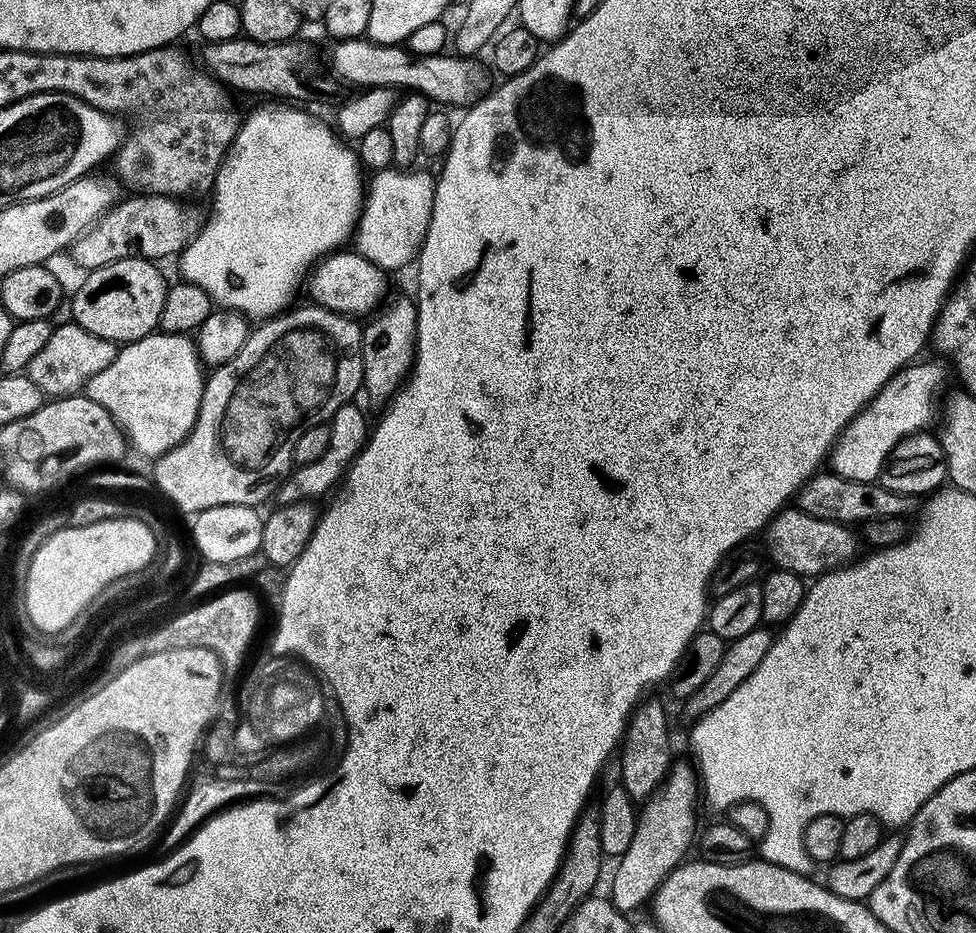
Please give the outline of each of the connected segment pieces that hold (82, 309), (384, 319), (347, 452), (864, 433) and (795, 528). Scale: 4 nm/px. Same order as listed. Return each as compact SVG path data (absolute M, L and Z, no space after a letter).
M138 255L89 271L72 296L71 319L82 330L123 346L157 331L169 285L151 259Z
M411 295L390 296L363 321L360 334L360 361L364 363L362 388L365 393L368 391L368 396L374 403L381 403L380 405L396 395L416 358L415 299Z
M355 403L344 404L332 415L328 422L329 442L325 454L321 458L311 463L295 467L284 479L281 488L276 492L276 498L281 505L297 504L315 501L314 498L326 493L332 486L333 488L343 479L348 465L356 459L357 453L364 447L368 437L368 425L363 412Z
M923 360L895 372L878 395L846 425L830 453L830 468L833 473L842 478L853 479L854 482L879 481L894 446L929 427L932 415L935 412L937 415L938 412L936 395L945 391L944 379L947 378L949 369L944 369L936 360Z
M786 506L772 517L766 529L768 550L775 563L773 565L801 578L815 578L843 567L857 555L856 538L851 530L845 523L814 518L796 506Z

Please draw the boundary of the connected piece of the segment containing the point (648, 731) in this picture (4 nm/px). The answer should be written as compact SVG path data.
M649 698L643 699L632 713L618 752L620 783L634 802L647 801L656 792L667 776L673 759L666 710L658 699Z

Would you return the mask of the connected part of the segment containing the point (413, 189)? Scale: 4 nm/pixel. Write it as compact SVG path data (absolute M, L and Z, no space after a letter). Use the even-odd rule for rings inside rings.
M389 166L377 171L369 184L367 181L366 195L354 224L355 251L374 266L385 270L404 268L411 260L413 263L417 259L424 235L428 232L428 223L432 221L436 193L433 173L407 172L404 168L396 167Z

